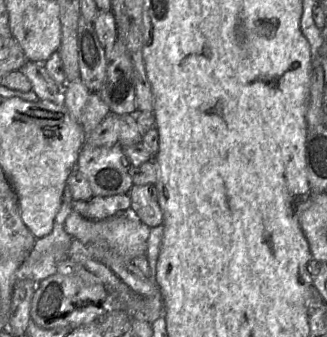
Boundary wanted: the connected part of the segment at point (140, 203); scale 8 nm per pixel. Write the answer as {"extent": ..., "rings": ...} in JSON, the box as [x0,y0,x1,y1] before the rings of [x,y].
{"extent":[128,184,163,228],"rings":[[[134,184],[128,194],[131,198],[130,212],[144,224],[152,228],[163,223],[163,213],[155,184]]]}

